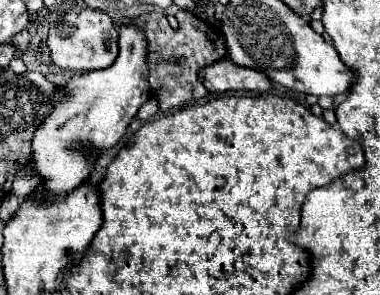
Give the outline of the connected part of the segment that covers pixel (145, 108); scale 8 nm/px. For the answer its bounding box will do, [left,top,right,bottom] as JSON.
[137,98,158,120]

